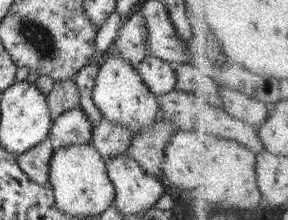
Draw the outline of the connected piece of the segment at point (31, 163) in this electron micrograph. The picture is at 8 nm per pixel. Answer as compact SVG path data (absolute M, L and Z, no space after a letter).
M44 139L36 146L17 155L16 162L31 181L39 185L46 185L49 179L49 160L53 151L51 144Z

